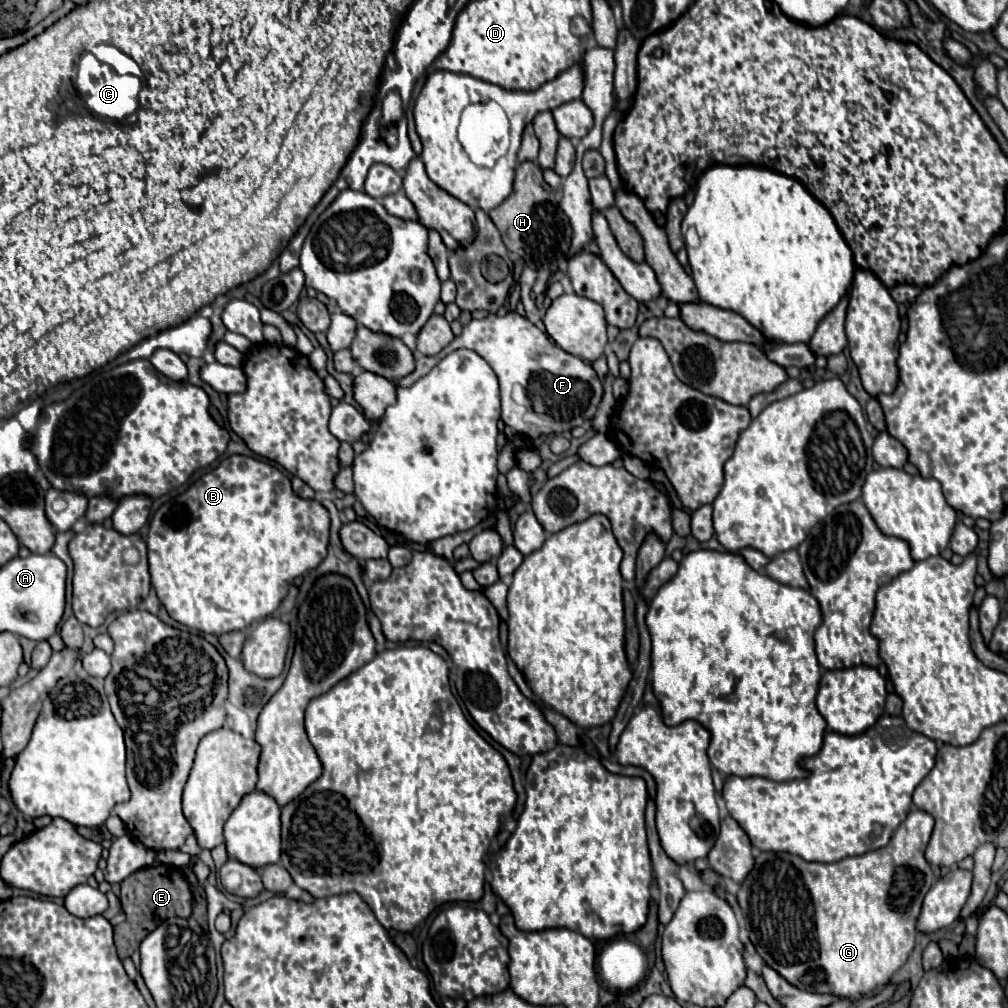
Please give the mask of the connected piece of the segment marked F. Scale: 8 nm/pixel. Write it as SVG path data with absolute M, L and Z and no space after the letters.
M508 312L506 316L488 314L484 320L472 320L440 354L416 356L414 372L403 377L398 385L404 388L411 386L426 376L444 356L458 348L470 348L478 352L496 372L502 396L502 422L510 426L516 436L524 436L523 416L529 410L552 416L554 422L548 422L548 426L554 434L562 434L564 430L584 426L588 420L592 420L596 406L600 404L602 384L594 368L558 348L546 334L542 334L530 320L524 320L518 312Z

